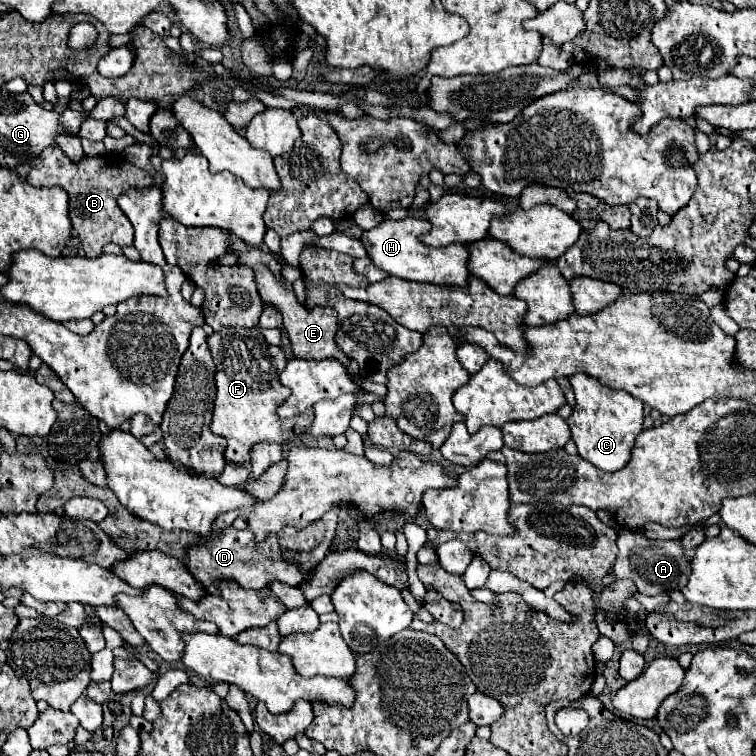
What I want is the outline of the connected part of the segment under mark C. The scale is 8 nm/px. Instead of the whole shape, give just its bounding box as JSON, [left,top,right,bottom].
[568,373,644,471]

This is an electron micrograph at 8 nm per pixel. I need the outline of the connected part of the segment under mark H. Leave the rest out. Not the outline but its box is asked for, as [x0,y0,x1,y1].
[360,217,468,287]

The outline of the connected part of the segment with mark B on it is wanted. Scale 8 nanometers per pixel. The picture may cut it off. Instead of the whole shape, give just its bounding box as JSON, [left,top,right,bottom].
[26,147,152,259]

